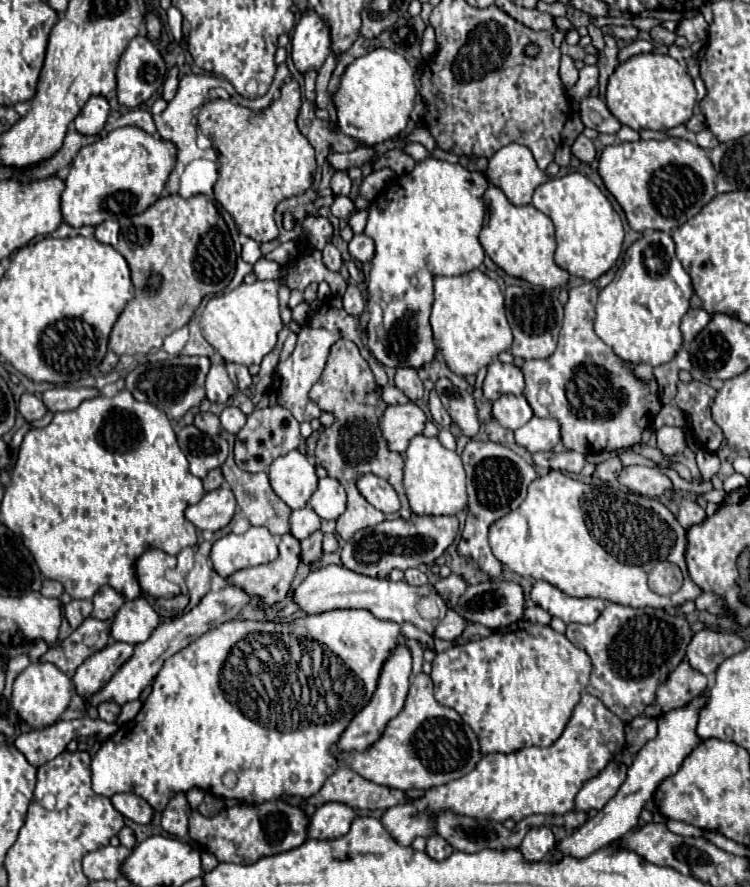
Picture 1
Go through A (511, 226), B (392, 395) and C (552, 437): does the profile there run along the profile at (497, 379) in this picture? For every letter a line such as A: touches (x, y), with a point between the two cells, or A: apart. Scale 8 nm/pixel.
A: apart
B: apart
C: apart

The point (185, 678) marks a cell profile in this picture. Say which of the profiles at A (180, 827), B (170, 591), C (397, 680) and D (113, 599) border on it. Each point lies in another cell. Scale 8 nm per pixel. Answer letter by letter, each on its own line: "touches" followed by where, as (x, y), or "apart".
A: touches (170, 799)
B: apart
C: touches (373, 694)
D: apart

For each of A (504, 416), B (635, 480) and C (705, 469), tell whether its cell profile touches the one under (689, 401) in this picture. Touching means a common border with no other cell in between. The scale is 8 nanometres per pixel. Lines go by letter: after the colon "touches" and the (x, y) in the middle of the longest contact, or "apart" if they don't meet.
A: apart
B: apart
C: touches (707, 449)

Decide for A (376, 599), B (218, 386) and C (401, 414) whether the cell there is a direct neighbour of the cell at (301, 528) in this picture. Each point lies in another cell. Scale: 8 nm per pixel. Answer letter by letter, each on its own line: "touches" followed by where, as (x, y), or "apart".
A: apart
B: apart
C: apart

